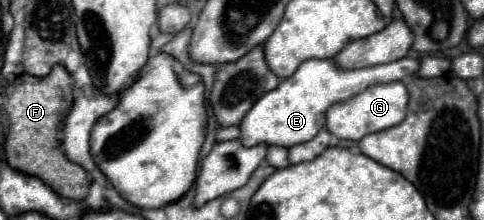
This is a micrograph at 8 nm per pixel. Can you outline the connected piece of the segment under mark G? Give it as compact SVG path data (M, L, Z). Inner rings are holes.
M389 82L389 84L375 84L367 90L355 94L347 102L335 104L327 110L327 130L341 138L341 140L361 140L367 134L381 132L385 128L397 126L407 112L407 90L403 82Z

